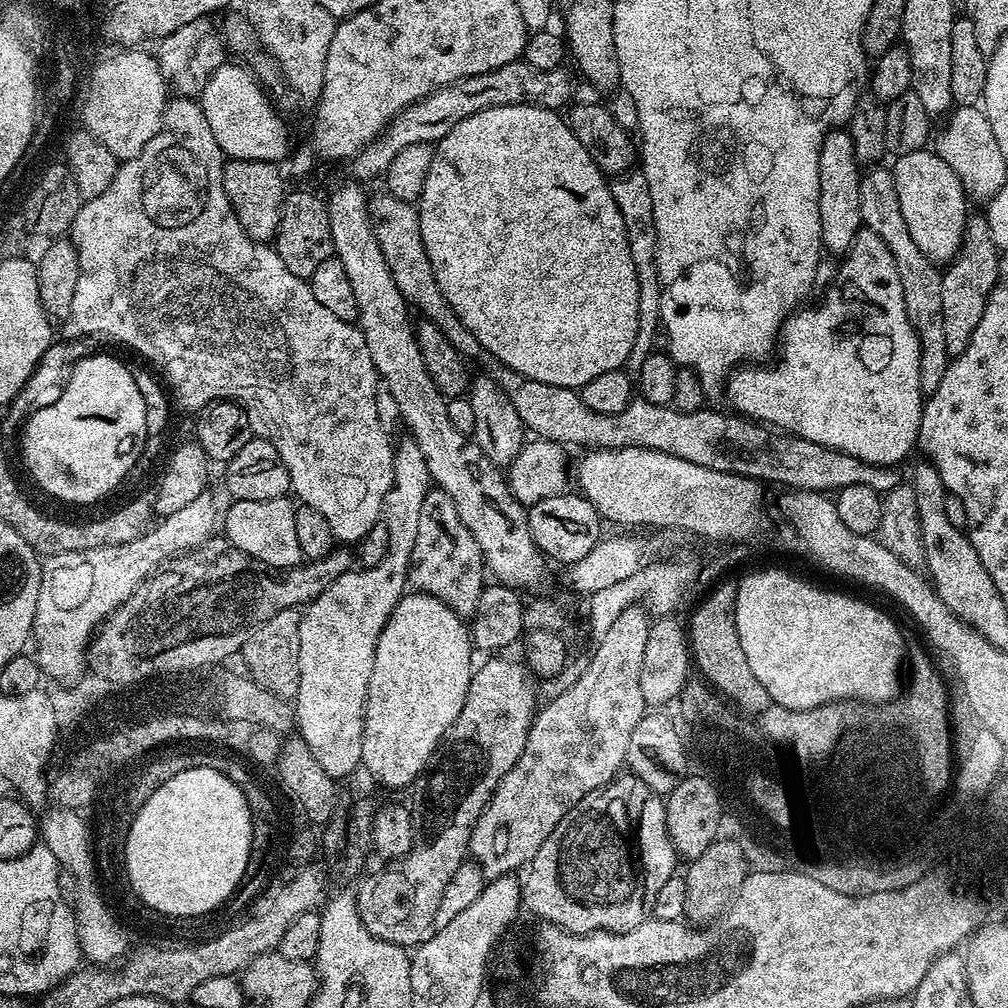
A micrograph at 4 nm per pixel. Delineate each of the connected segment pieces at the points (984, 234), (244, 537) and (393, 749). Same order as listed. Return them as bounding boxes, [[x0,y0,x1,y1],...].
[[940,215,1000,357],[222,496,305,569],[360,590,474,788]]

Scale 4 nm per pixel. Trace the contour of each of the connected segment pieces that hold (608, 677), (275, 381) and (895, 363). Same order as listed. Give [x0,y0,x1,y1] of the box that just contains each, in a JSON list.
[[468,606,650,877],[70,96,394,546],[726,227,925,468]]

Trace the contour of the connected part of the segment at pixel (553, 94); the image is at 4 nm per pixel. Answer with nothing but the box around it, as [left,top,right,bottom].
[352,59,572,181]

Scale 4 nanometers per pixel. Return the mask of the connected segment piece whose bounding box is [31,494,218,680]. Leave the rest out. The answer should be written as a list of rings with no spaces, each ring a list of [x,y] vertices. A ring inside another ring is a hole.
[[[205,494],[195,498],[182,510],[163,517],[160,525],[149,527],[143,535],[125,544],[74,550],[43,561],[31,639],[34,644],[36,640],[34,659],[45,677],[72,680],[80,671],[85,671],[90,645],[104,621],[121,608],[157,569],[213,539],[215,532],[212,531],[218,528],[218,508],[216,512],[210,496]]]

